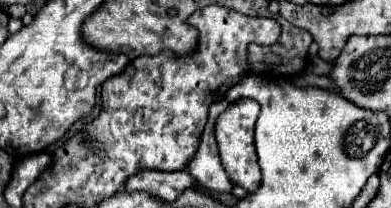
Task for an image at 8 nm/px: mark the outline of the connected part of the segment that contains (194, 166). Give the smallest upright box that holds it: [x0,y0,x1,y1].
[189,100,233,192]

